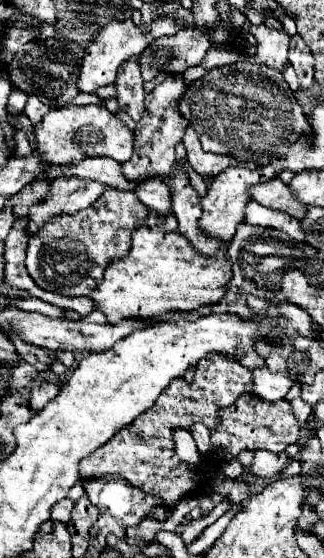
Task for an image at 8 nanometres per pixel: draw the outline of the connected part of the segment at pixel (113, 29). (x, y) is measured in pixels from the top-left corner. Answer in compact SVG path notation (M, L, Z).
M160 17L156 19L148 29L142 29L138 25L134 25L132 19L124 19L124 21L110 21L106 27L102 27L94 39L88 43L88 47L84 49L84 57L82 57L82 65L80 65L80 75L76 81L76 87L80 93L96 93L100 87L112 85L116 81L116 69L120 67L120 63L124 63L130 57L138 57L148 45L150 41L164 37L164 35L174 35L182 29L182 25L174 23L170 17Z

